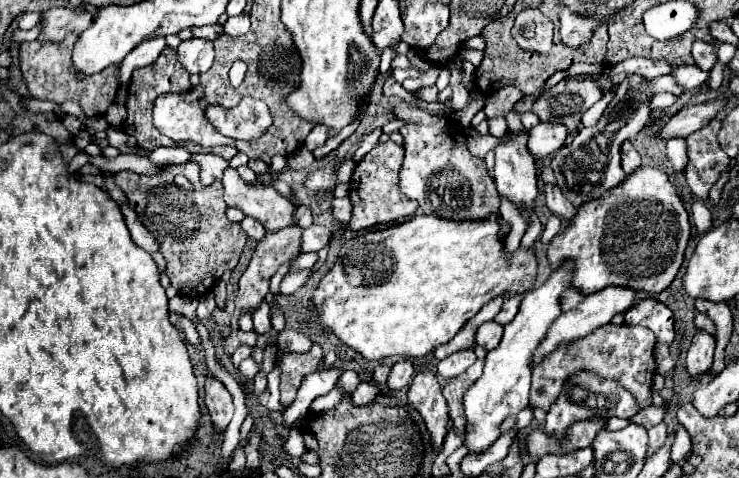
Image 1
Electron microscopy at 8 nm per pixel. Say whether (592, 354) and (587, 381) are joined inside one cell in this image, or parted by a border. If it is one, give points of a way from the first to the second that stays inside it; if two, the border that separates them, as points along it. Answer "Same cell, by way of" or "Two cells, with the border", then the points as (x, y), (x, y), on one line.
Two cells, with the border (562, 391), (564, 382), (571, 375), (575, 375), (575, 373), (579, 371), (597, 372), (597, 375), (603, 376), (607, 379), (616, 379)

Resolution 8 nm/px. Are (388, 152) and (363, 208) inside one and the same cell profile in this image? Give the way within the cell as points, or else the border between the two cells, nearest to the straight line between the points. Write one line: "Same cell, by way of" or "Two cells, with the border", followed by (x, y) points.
Same cell, by way of (380, 165), (377, 192)

